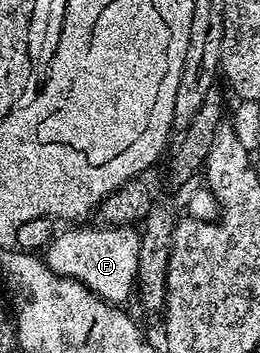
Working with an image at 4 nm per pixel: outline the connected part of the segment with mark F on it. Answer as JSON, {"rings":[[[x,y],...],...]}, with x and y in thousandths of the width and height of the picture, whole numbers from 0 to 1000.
{"rings":[[[304,635],[292,652],[258,652],[246,657],[215,660],[212,671],[200,674],[196,688],[173,703],[173,739],[208,776],[242,776],[258,788],[292,788],[300,799],[327,802],[354,827],[362,827],[381,844],[396,844],[408,856],[431,861],[473,861],[473,853],[488,841],[508,841],[512,824],[523,819],[527,802],[519,785],[527,782],[527,714],[535,711],[535,666],[538,654],[519,640],[400,640],[392,635],[362,635],[365,640],[319,640],[335,635]]]}

